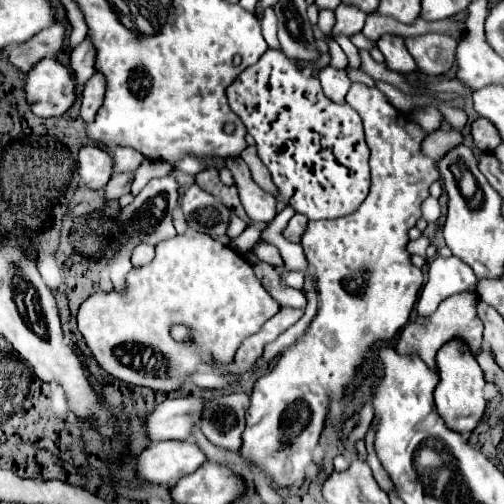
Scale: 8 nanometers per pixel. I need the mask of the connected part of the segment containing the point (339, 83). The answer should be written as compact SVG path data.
M331 66L321 68L319 74L319 82L323 86L323 92L327 98L331 98L333 102L337 102L337 98L343 98L351 86L351 80L347 76L345 70L335 70Z

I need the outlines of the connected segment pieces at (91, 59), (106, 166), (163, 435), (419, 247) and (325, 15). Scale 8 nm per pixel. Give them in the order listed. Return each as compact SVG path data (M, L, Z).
M89 36L73 50L71 54L71 68L75 72L75 78L77 82L85 84L89 80L89 76L95 72L95 46L91 44Z
M83 146L79 150L79 174L89 188L101 190L113 176L113 158L99 146Z
M175 398L159 404L147 418L145 430L153 442L187 440L203 414L203 398Z
M421 236L419 240L411 240L409 246L407 246L407 250L409 250L409 254L419 254L419 256L423 256L425 250L427 250L427 246L429 246L429 238L427 238L427 236Z
M321 10L319 12L319 28L323 34L329 34L329 30L333 28L333 22L335 22L333 10Z

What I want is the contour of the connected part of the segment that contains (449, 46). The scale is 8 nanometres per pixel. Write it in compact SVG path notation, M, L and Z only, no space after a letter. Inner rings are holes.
M423 34L407 38L407 50L415 58L417 70L421 74L439 76L451 70L451 66L455 64L457 40L445 34Z

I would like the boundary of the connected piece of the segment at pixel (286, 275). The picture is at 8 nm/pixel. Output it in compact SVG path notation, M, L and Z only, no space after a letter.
M281 268L281 276L283 276L283 282L285 282L289 288L303 290L303 272L287 272L287 270Z

